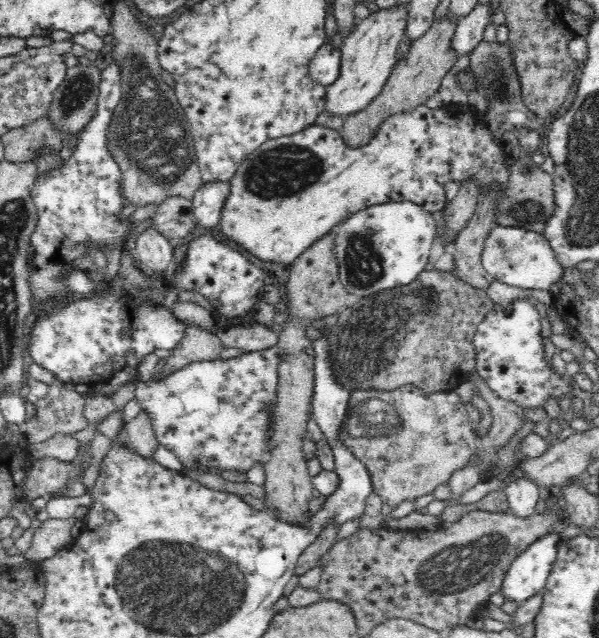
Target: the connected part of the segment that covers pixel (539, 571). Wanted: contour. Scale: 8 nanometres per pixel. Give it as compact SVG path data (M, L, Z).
M544 533L516 556L504 575L501 592L506 600L522 603L545 587L557 558L560 534Z

